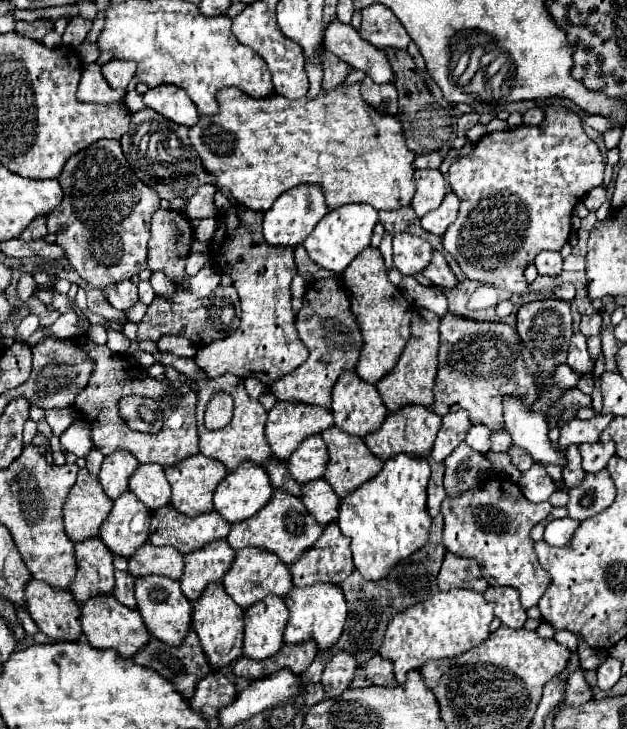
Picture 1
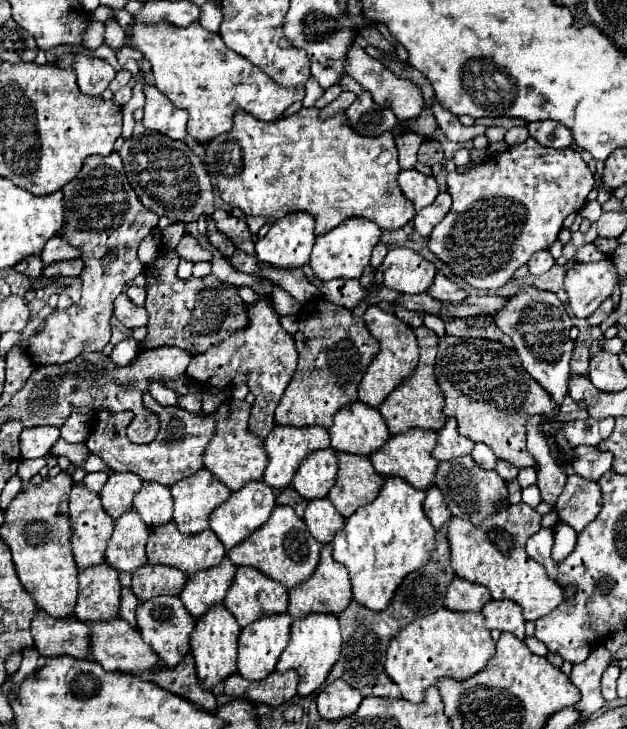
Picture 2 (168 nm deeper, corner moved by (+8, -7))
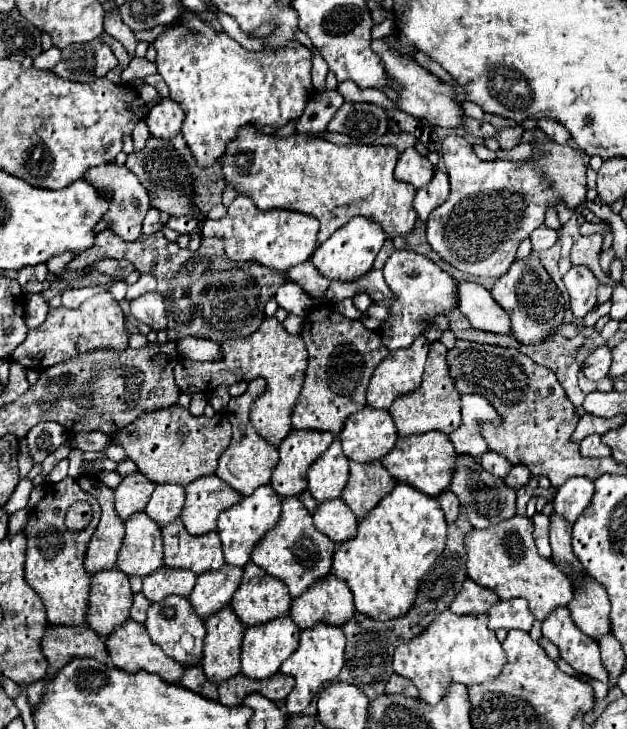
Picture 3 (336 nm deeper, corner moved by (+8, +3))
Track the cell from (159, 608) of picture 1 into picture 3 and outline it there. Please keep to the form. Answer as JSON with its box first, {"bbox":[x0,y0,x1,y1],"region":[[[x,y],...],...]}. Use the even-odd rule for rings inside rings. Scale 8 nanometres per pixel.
{"bbox":[144,594,206,666],"region":[[[174,594],[174,596],[166,596],[160,602],[152,602],[152,606],[146,612],[144,626],[146,626],[152,642],[158,644],[176,662],[180,662],[184,666],[200,662],[206,628],[204,628],[204,620],[194,612],[188,598]]]}

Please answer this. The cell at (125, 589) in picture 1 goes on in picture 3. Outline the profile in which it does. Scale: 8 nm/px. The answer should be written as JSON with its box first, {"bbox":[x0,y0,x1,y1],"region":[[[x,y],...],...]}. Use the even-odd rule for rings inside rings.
{"bbox":[130,592,150,622],"region":[[[142,592],[134,594],[132,600],[132,608],[130,608],[130,618],[136,622],[144,622],[146,620],[146,610],[150,606],[150,600],[146,600],[146,596]]]}

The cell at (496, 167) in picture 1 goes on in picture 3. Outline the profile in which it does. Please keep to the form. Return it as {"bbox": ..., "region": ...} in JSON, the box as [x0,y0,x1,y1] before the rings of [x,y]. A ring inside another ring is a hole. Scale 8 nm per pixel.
{"bbox":[426,128,586,278],"region":[[[534,128],[532,134],[534,134],[534,142],[530,142],[532,158],[502,164],[498,164],[498,160],[492,162],[480,160],[472,152],[472,144],[462,136],[454,134],[442,142],[442,160],[450,176],[450,196],[442,206],[432,210],[426,224],[426,234],[432,250],[438,252],[442,260],[452,264],[460,272],[472,276],[494,276],[494,278],[506,274],[516,258],[520,242],[526,240],[532,230],[544,224],[546,210],[550,206],[556,208],[558,202],[564,202],[568,208],[576,210],[586,202],[586,162],[582,152],[570,148],[568,144],[554,144],[554,140],[544,136],[540,128]]]}

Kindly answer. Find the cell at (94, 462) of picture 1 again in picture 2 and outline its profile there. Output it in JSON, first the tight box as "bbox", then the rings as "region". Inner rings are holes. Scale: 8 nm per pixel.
{"bbox":[84,472,108,492],"region":[[[90,472],[84,478],[84,486],[90,488],[90,490],[94,490],[94,492],[100,492],[102,486],[106,484],[106,480],[108,480],[108,474],[104,474],[104,472]]]}

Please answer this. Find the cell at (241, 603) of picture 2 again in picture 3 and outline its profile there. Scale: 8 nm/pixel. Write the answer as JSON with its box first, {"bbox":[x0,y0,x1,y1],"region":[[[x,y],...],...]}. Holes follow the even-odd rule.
{"bbox":[230,562,292,626],"region":[[[250,562],[244,568],[242,584],[238,592],[234,592],[230,604],[246,626],[254,626],[288,614],[292,596],[282,580]]]}

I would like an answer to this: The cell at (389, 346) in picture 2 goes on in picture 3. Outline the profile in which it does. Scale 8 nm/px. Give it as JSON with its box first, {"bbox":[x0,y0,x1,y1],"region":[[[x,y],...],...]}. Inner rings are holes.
{"bbox":[366,336,428,410],"region":[[[418,336],[418,340],[414,340],[414,344],[410,348],[400,348],[398,352],[390,352],[382,360],[382,364],[378,364],[378,368],[374,370],[374,376],[372,376],[370,384],[368,384],[368,390],[366,390],[368,404],[372,404],[374,408],[388,410],[396,396],[402,396],[406,392],[416,390],[420,386],[420,382],[422,382],[426,354],[428,354],[428,340],[424,336]]]}

